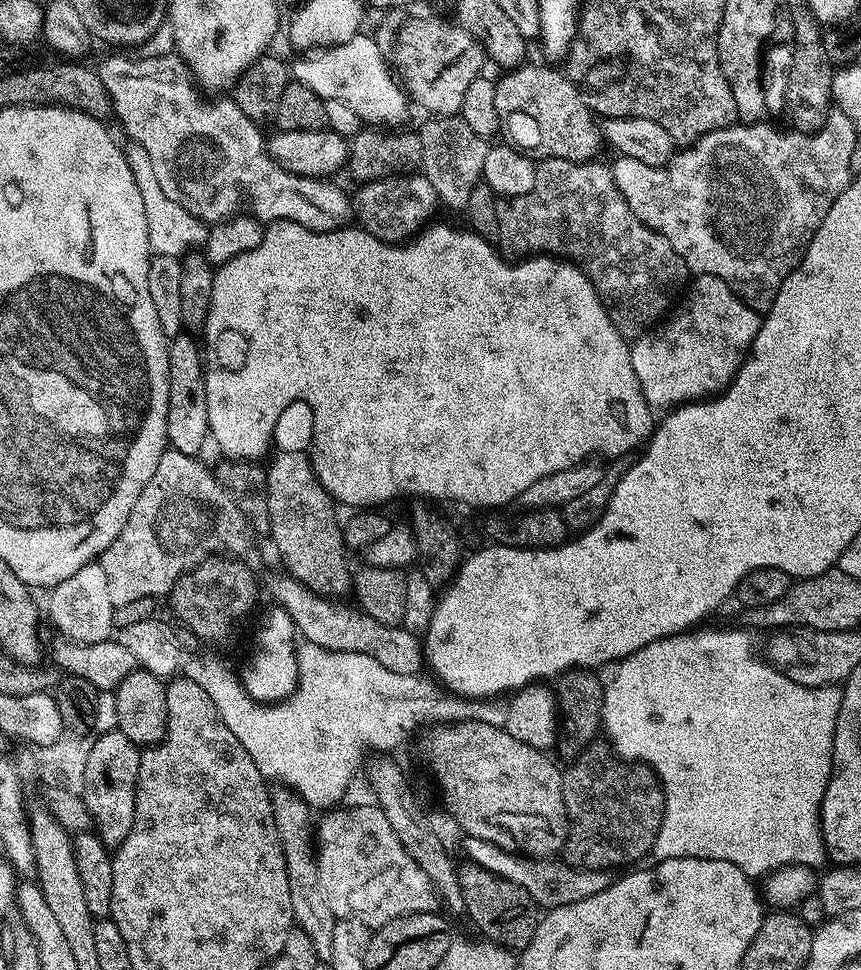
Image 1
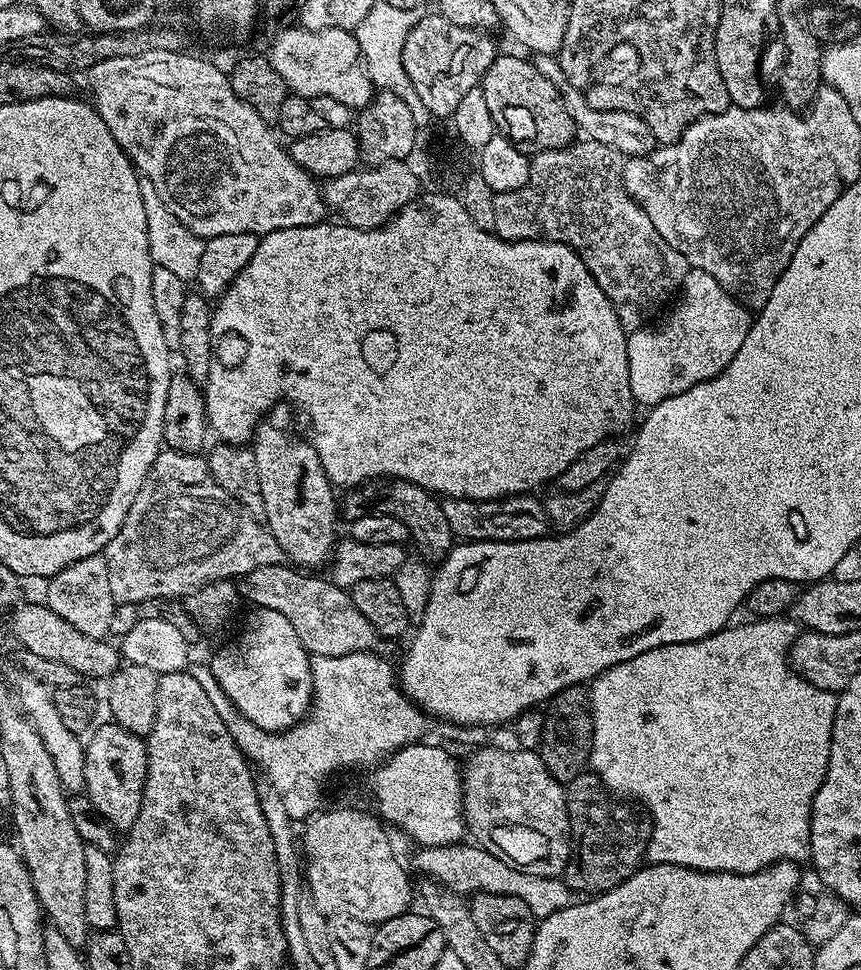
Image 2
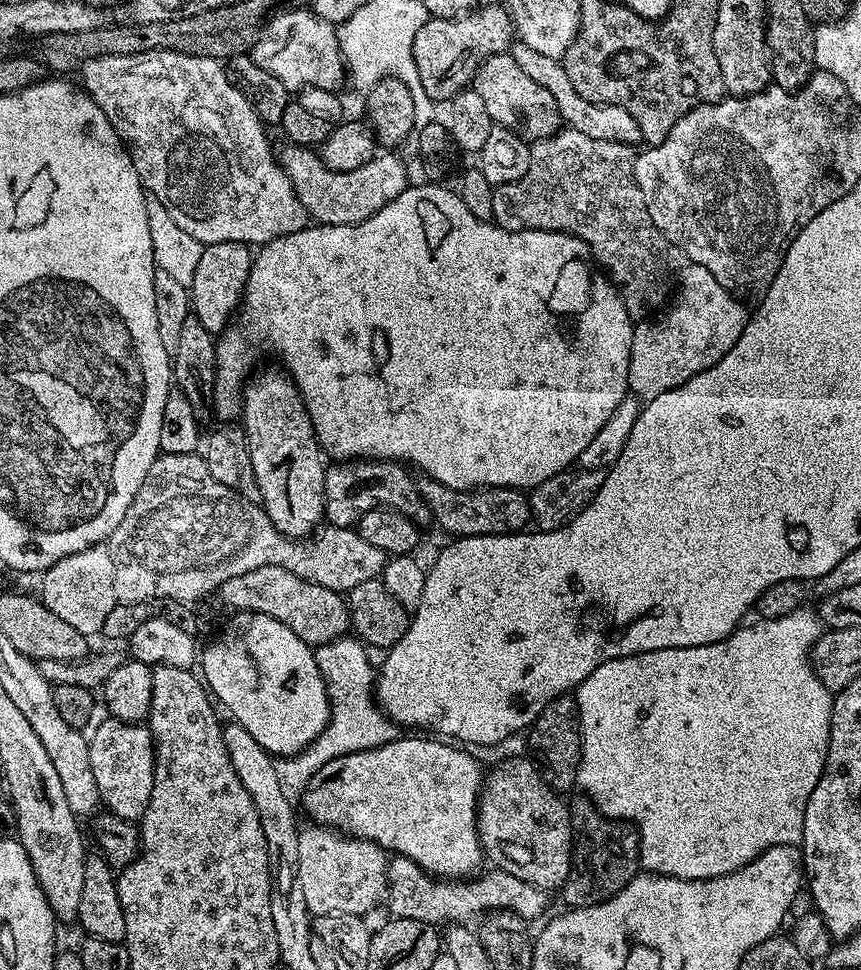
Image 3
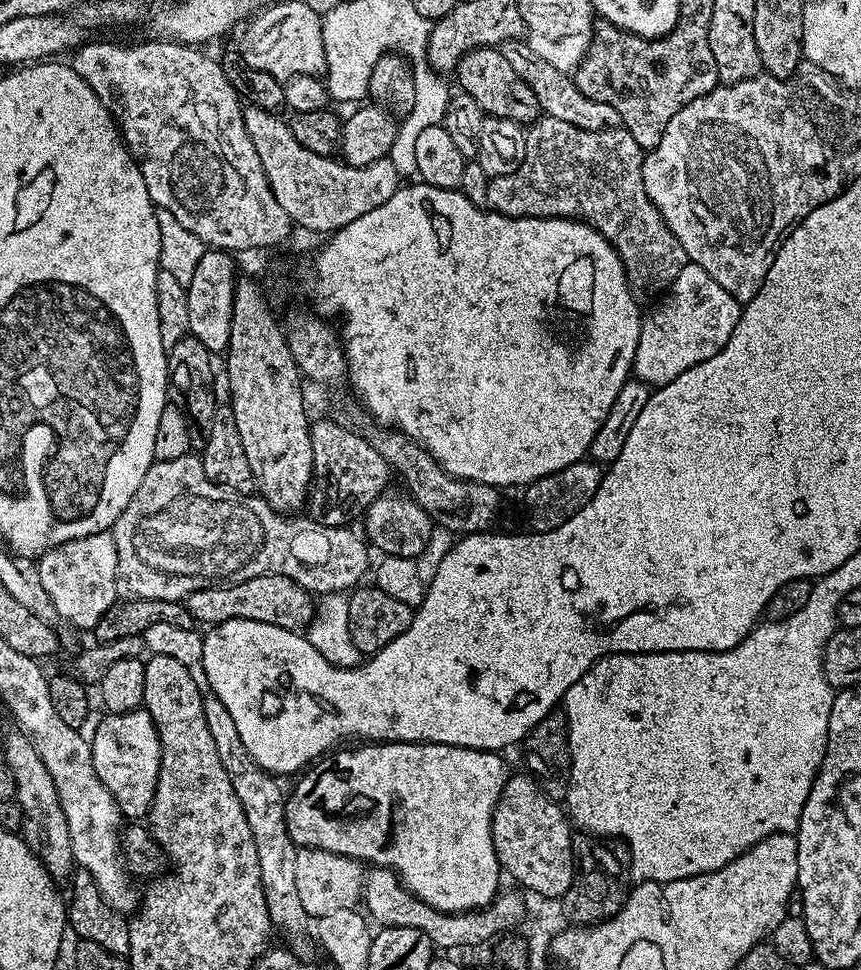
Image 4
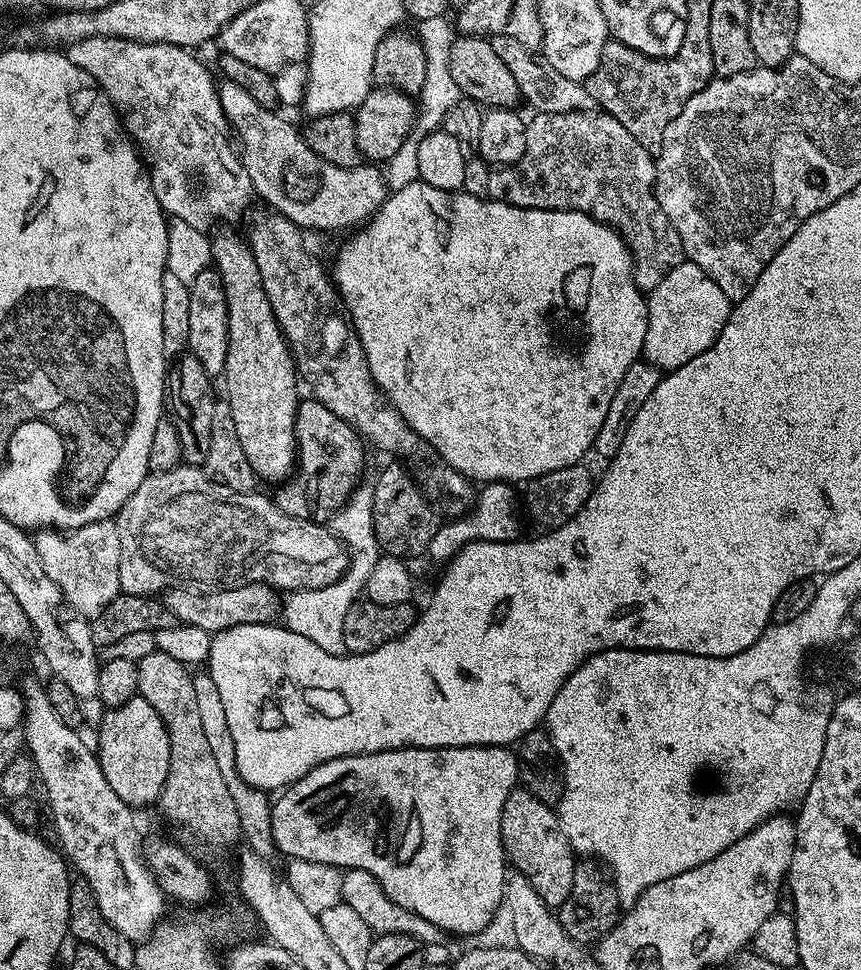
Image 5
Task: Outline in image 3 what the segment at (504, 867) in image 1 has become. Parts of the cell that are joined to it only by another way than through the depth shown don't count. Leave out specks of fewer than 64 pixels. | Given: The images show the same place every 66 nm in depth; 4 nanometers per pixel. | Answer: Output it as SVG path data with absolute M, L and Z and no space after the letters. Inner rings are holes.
M393 855L389 859L388 865L388 886L386 889L386 905L389 912L395 919L414 918L415 921L426 921L428 924L442 926L445 921L448 924L466 924L470 919L477 916L481 917L493 910L495 911L511 911L518 914L525 922L536 920L544 912L544 907L547 906L548 900L545 889L536 887L531 879L516 876L509 872L502 871L497 868L490 869L491 871L484 876L472 878L466 881L449 880L435 878L423 868L418 867L417 863L405 856Z

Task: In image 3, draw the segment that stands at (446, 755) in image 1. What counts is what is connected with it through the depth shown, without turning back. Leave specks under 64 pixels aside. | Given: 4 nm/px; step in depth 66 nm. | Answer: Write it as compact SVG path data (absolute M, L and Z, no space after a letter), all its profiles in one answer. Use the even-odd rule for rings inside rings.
M531 759L528 760L504 760L500 765L497 766L493 772L489 771L484 777L484 787L480 789L480 802L476 805L476 829L480 835L480 846L484 849L485 857L489 861L493 860L492 864L495 865L497 869L509 872L516 876L521 877L531 877L533 874L532 868L536 871L536 876L534 875L534 883L536 887L545 890L551 890L551 888L559 889L563 886L566 881L568 881L568 875L572 869L572 853L574 851L574 833L572 830L572 818L570 815L570 808L567 803L563 804L561 797L551 788L548 783L542 778L540 773L540 768L537 767Z

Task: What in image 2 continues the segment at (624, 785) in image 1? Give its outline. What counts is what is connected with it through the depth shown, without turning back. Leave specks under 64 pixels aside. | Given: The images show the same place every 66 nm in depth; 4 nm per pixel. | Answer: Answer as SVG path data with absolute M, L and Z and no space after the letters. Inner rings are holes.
M588 774L577 776L567 785L566 795L568 821L572 831L572 857L564 867L562 879L576 894L608 892L626 878L633 876L636 869L645 863L649 821L643 815L640 817L631 808L631 803L605 795Z

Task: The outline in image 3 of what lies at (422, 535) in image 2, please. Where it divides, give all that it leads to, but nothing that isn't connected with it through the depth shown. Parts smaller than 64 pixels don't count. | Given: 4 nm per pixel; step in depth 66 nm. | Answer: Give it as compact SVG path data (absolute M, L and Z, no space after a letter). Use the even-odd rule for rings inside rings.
M360 458L355 462L336 462L333 465L324 473L324 520L331 527L359 525L362 517L377 510L409 516L418 526L433 523L430 510L420 493L417 477L412 477L413 473L403 463Z

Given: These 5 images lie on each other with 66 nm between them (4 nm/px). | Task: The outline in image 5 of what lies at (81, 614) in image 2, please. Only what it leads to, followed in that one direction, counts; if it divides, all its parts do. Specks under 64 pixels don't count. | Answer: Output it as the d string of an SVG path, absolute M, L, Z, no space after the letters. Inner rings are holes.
M115 519L90 522L81 528L66 528L63 530L40 530L35 533L38 558L42 558L42 570L50 577L50 582L62 590L64 600L70 607L85 617L91 618L100 613L116 596L121 595L118 582L118 558L120 557L120 543Z

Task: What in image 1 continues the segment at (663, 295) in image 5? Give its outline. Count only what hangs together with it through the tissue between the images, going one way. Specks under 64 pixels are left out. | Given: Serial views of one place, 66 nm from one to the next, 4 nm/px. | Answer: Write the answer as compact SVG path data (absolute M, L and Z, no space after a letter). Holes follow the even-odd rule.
M697 275L679 304L663 323L630 344L630 362L634 362L638 386L642 386L642 394L653 410L671 410L693 400L719 396L736 377L762 323L761 313L746 306L722 278Z

